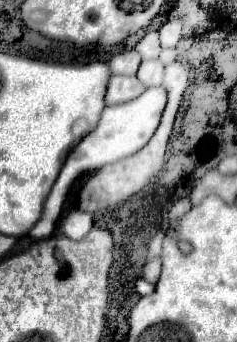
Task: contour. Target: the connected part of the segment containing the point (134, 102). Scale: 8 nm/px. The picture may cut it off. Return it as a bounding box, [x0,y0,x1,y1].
[29,87,167,239]

